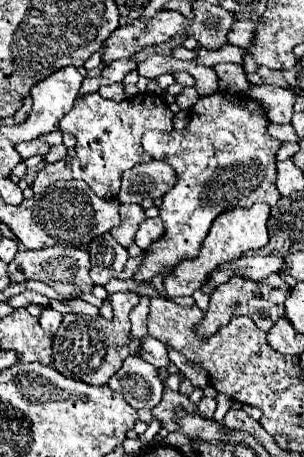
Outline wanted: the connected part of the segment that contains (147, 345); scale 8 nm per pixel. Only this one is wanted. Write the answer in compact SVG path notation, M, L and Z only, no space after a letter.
M147 337L143 341L143 351L141 351L141 359L145 359L147 363L155 365L155 367L163 367L167 369L169 367L169 357L167 357L167 349L165 345L159 341L159 339L153 339L153 337Z

